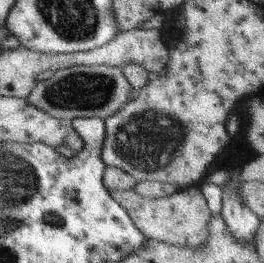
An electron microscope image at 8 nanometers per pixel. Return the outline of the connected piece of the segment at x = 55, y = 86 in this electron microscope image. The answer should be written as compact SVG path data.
M77 65L59 69L54 72L51 78L37 82L37 86L30 92L26 102L56 119L69 119L72 121L74 118L98 116L105 120L131 100L130 90L133 88L121 71L122 69L119 66L107 65Z

